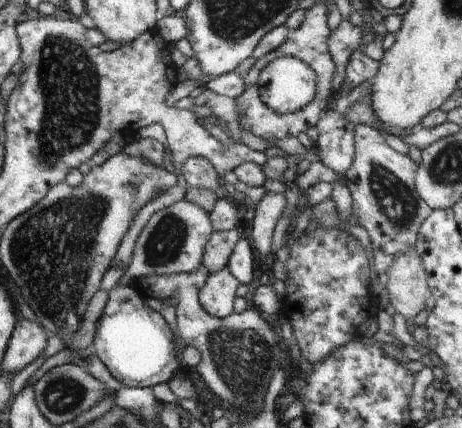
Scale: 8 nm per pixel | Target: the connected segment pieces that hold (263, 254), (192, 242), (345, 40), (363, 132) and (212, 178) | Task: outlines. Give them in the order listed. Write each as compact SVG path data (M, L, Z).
M266 191L262 199L252 205L252 240L260 258L268 258L271 253L272 235L286 204L284 193Z
M186 198L156 211L140 232L134 246L132 261L117 285L131 286L130 280L140 276L194 272L202 262L204 246L215 229L209 213Z
M343 19L338 28L328 38L328 48L334 61L336 72L342 76L354 50L362 44L362 30L360 26L351 24Z
M366 124L354 126L355 153L350 168L343 174L342 180L346 188L350 190L352 197L351 214L358 220L358 226L362 226L368 232L371 239L371 246L374 254L374 270L384 279L386 270L394 264L394 258L400 252L406 252L415 248L419 228L433 209L420 198L416 192L415 180L417 164L412 161L407 153L399 153L392 150L386 140L384 133Z
M196 156L196 158L187 158L179 168L180 174L184 176L187 185L192 188L206 188L216 193L218 190L217 170L204 158L204 156Z

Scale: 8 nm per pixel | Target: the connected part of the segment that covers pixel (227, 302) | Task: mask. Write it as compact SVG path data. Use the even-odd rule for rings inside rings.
M227 266L220 268L218 272L212 272L199 286L199 302L202 308L219 319L230 316L234 312L234 300L239 285L240 282L230 274Z

